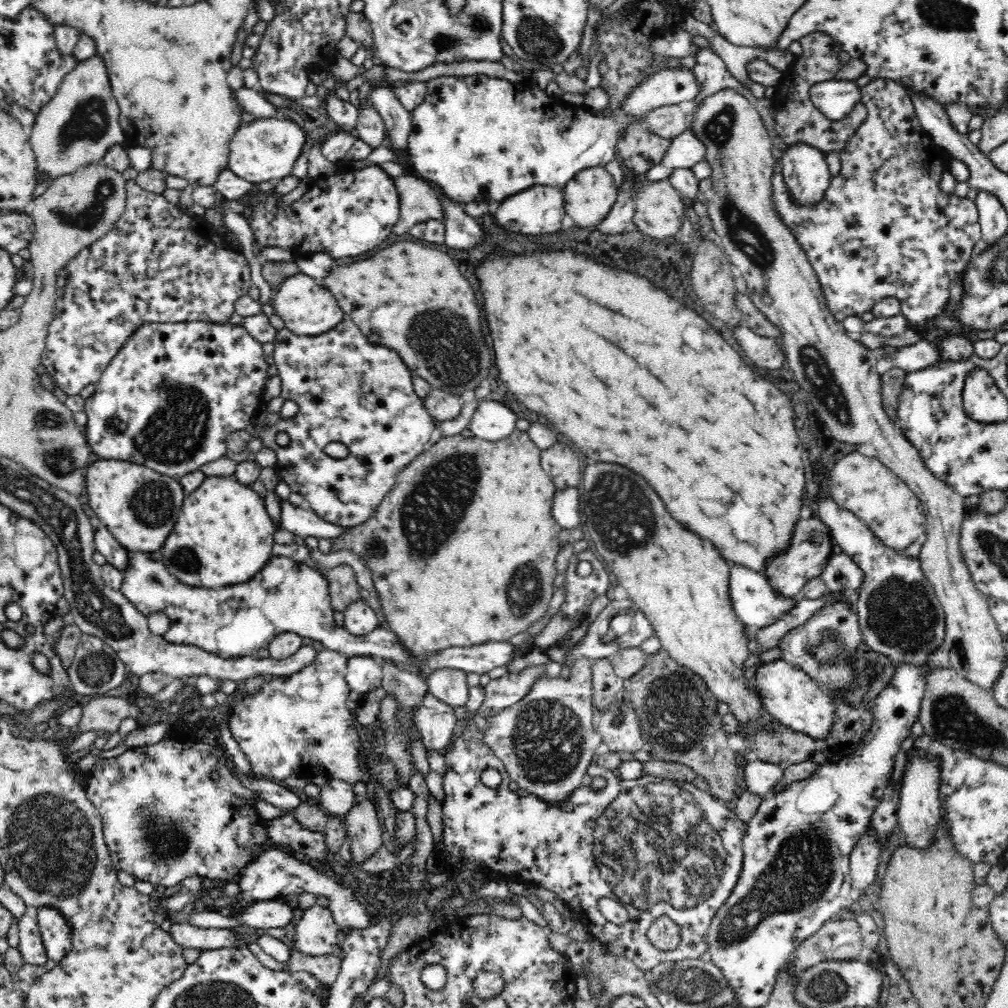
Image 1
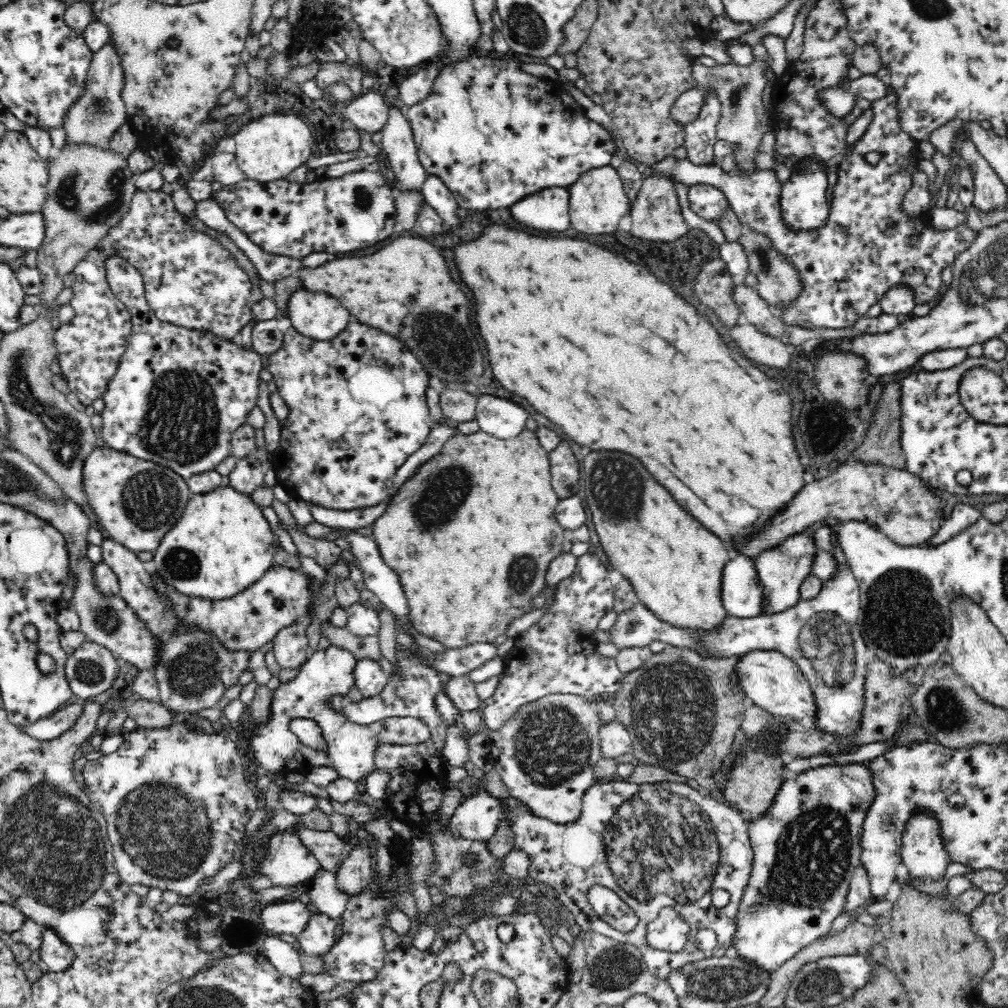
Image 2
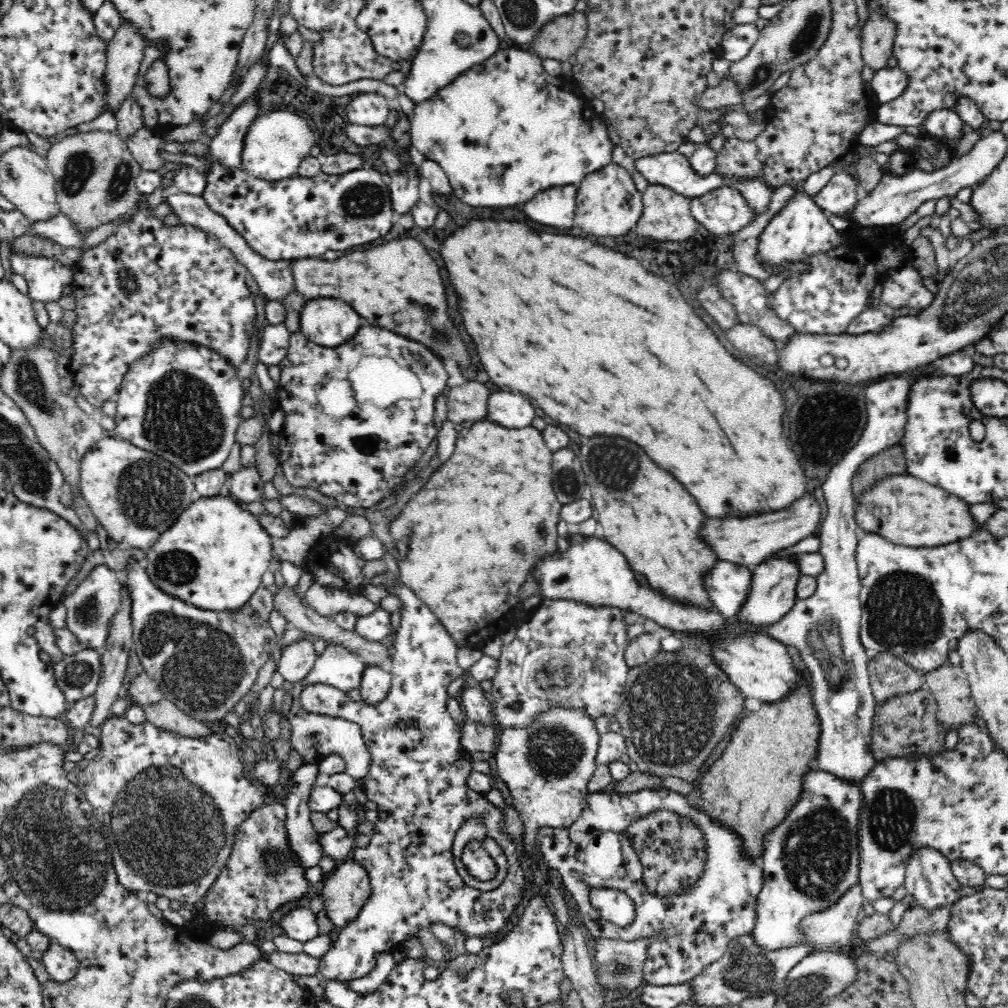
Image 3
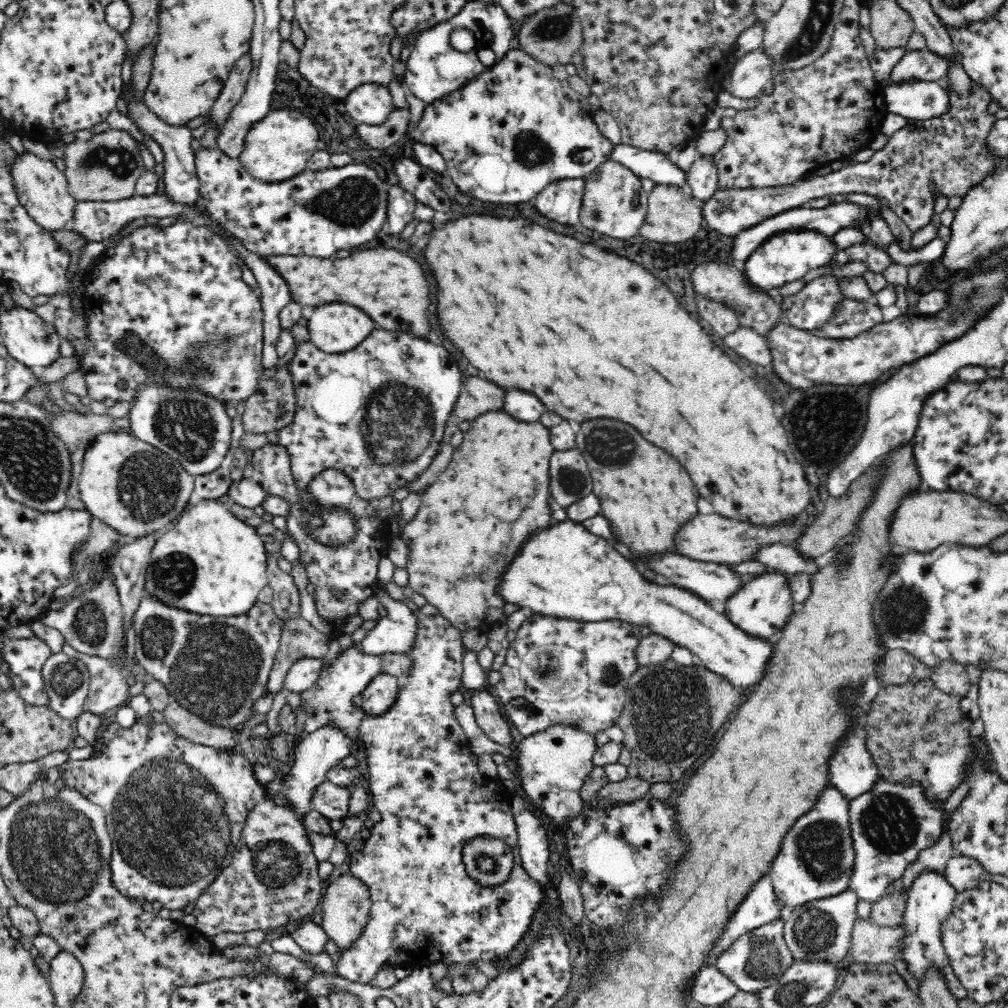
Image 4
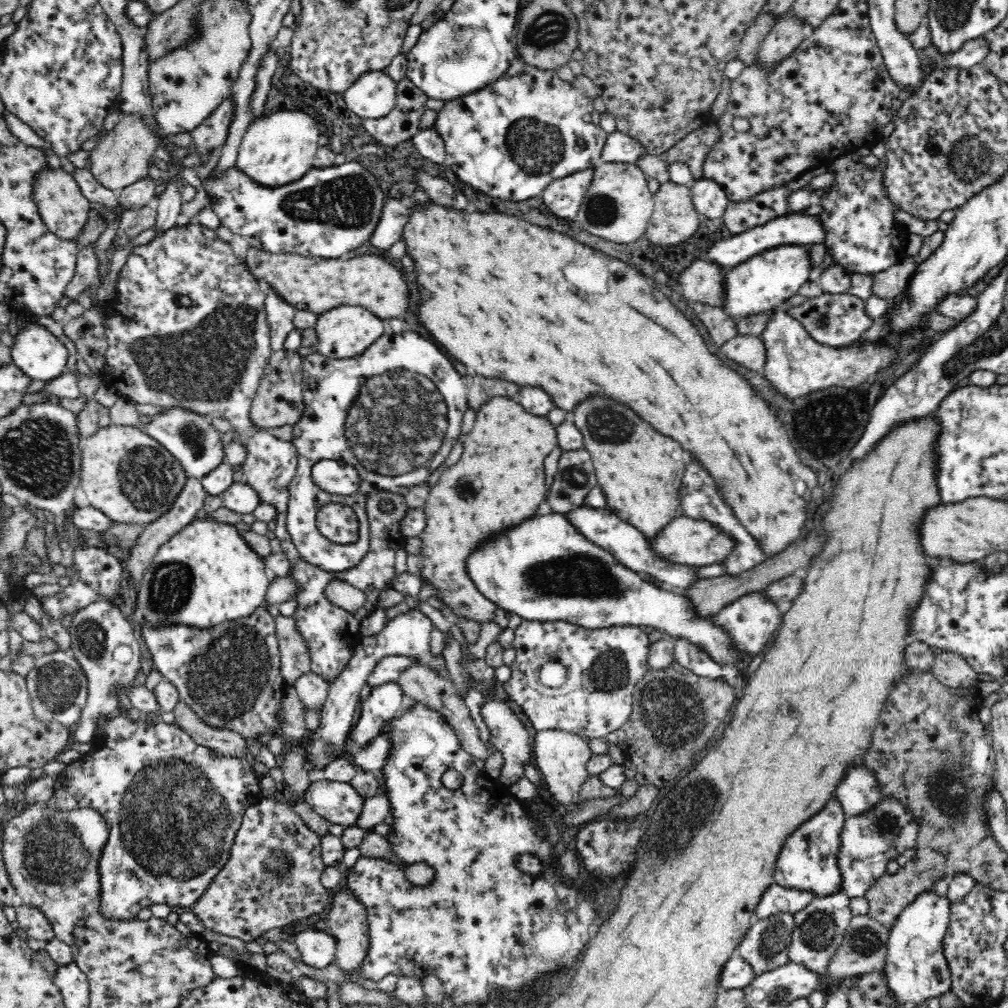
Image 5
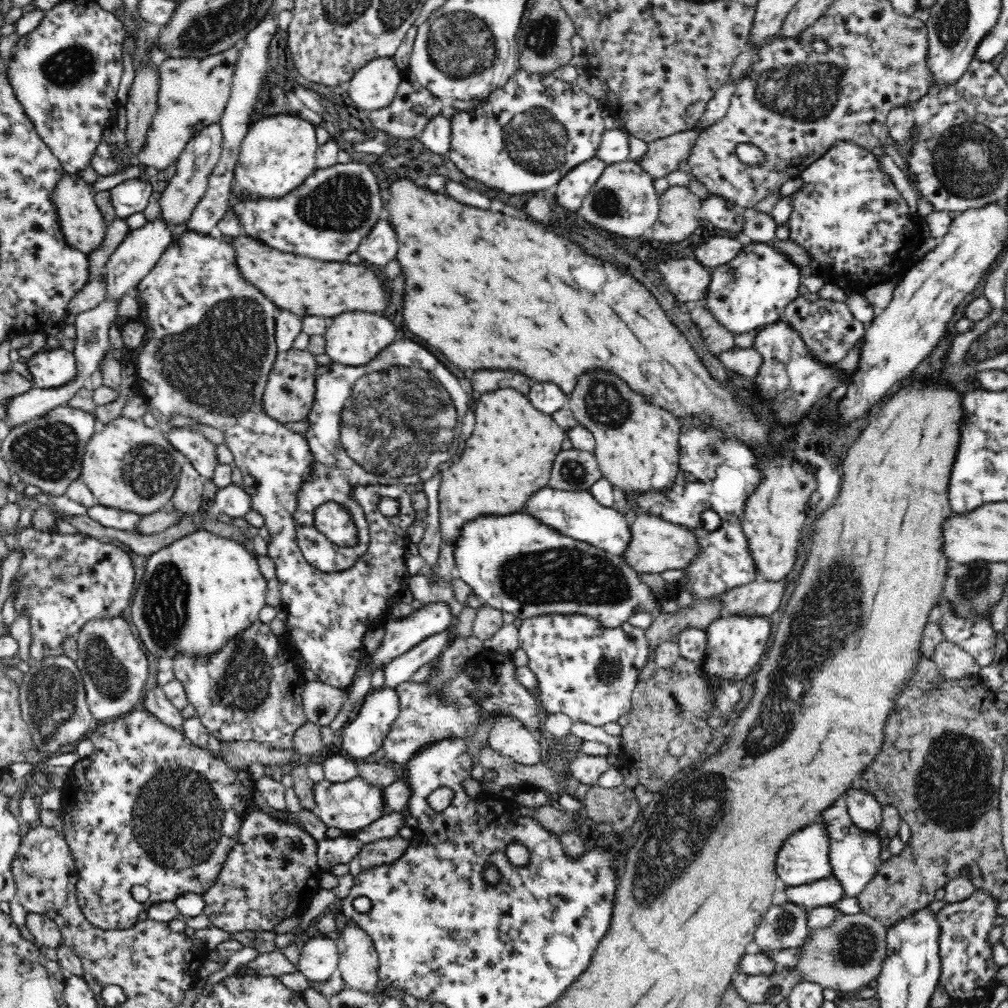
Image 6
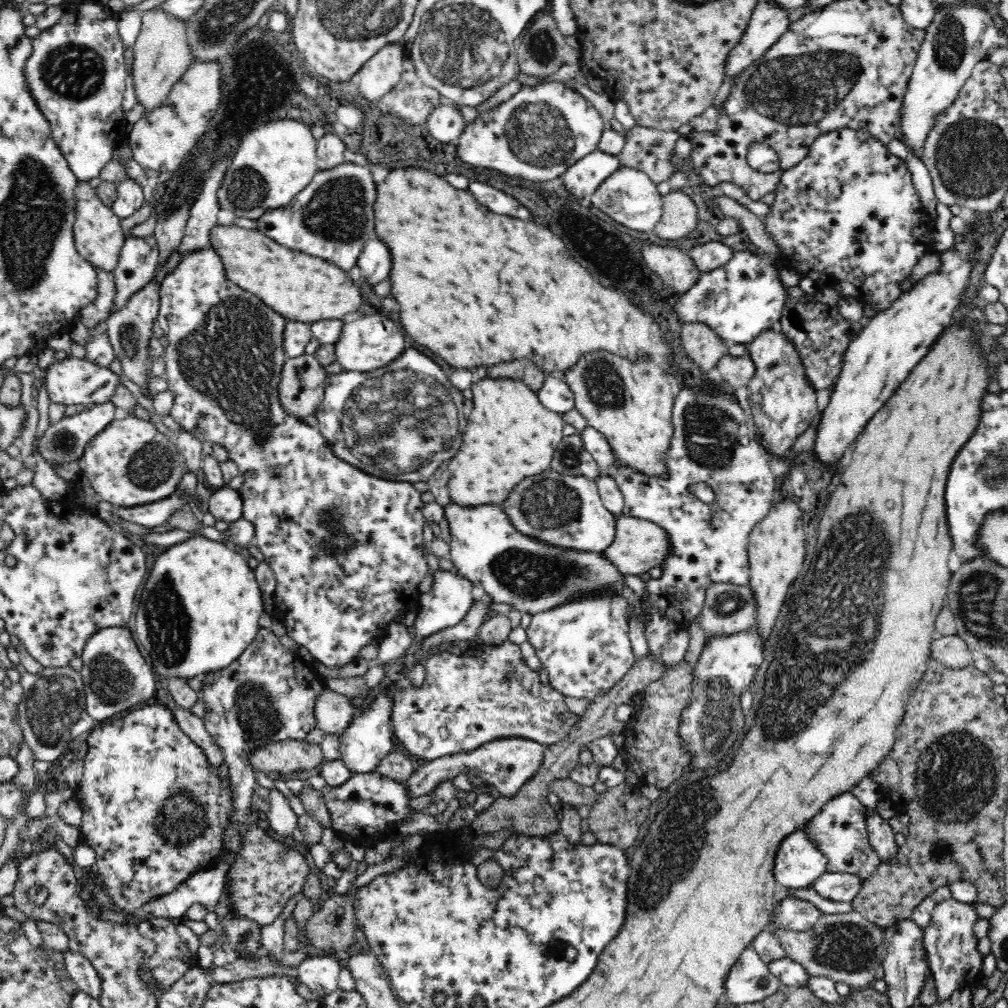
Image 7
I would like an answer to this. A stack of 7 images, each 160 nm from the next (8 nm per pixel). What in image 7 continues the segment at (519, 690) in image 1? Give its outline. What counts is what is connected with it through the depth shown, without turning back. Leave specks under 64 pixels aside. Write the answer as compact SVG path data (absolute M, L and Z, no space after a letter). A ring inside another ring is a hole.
M592 595L589 597L580 597L574 602L569 602L568 604L561 604L556 608L545 610L544 612L533 614L531 616L530 624L525 629L526 631L526 641L534 647L538 658L541 660L543 668L546 670L549 683L552 685L552 689L557 693L560 693L564 698L578 698L586 699L590 706L596 702L598 697L605 695L608 691L611 691L620 681L623 680L626 673L631 669L631 666L636 662L635 654L631 645L631 640L629 639L629 621L626 621L627 614L630 612L631 599L628 595Z

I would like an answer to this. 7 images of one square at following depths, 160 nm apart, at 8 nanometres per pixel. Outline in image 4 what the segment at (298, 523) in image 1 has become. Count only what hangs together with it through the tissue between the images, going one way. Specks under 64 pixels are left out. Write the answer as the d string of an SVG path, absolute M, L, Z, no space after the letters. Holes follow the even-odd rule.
M433 614L428 616L422 616L418 618L418 624L416 624L416 638L410 646L408 652L404 652L404 655L410 659L410 668L406 672L406 676L402 676L400 679L398 696L396 696L396 702L390 706L389 710L385 714L379 716L373 716L365 714L361 719L361 725L359 726L359 739L362 741L363 750L366 757L366 766L368 767L368 793L372 799L372 808L376 815L376 824L369 830L369 838L365 842L362 850L356 850L352 853L349 861L349 872L351 872L356 878L359 878L364 884L368 885L371 896L371 910L368 916L368 922L364 926L362 934L354 942L352 946L342 949L337 955L337 958L333 960L334 972L338 976L351 980L351 982L358 982L361 984L369 984L374 978L377 970L380 970L382 964L388 964L392 968L396 968L399 965L409 965L414 968L416 965L428 966L430 964L445 964L450 962L466 962L472 965L474 960L488 960L488 962L496 962L496 960L505 959L512 948L522 940L522 936L526 936L524 932L528 932L530 924L532 924L531 916L534 916L540 906L544 904L544 900L547 900L547 896L544 895L542 885L534 880L523 867L521 861L521 855L518 845L518 833L517 826L514 820L514 815L510 810L510 801L512 799L512 792L506 790L497 781L485 778L478 769L477 764L472 759L472 750L458 720L455 716L455 707L451 702L451 694L461 688L461 678L463 672L463 654L465 646L463 643L464 635L447 619L440 614ZM486 783L494 783L498 787L496 794L486 794L484 786ZM478 834L489 834L490 836L500 839L508 845L509 849L514 852L514 866L510 875L510 878L503 882L501 885L495 887L483 887L476 884L474 879L468 877L466 869L464 869L464 863L462 863L461 851L463 845L470 841L472 838L479 836Z

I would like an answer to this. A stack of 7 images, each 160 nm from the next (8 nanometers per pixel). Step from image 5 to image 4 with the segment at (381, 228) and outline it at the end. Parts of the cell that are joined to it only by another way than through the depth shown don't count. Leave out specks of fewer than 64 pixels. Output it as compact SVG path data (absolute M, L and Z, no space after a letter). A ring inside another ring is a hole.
M399 184L389 186L388 192L387 222L383 231L390 235L398 235L412 221L417 199Z

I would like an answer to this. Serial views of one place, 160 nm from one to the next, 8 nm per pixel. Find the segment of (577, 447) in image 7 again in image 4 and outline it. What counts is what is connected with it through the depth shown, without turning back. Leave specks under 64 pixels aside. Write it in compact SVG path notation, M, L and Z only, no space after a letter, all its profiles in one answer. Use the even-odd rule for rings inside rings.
M578 449L554 451L549 460L550 490L557 506L566 509L592 493L590 471Z

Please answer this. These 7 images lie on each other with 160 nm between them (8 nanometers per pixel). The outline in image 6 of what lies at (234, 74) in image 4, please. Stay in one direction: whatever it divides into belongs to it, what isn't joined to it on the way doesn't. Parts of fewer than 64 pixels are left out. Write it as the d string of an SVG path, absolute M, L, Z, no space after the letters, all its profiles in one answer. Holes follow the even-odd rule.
M212 122L212 124L208 124L206 128L200 130L195 137L192 137L180 153L180 156L178 156L176 173L172 179L168 180L167 187L159 200L160 215L168 225L188 222L192 211L204 196L210 172L219 161L222 141L223 132L219 122Z

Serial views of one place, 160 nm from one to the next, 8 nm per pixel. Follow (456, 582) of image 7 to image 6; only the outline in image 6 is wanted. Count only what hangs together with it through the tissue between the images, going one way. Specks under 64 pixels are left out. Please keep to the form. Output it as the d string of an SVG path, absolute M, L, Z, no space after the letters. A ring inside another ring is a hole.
M437 602L425 605L421 604L413 613L405 617L387 621L384 625L385 632L380 645L374 652L367 654L367 661L361 661L363 670L372 676L374 671L384 668L389 662L392 662L394 658L402 656L402 654L408 652L411 648L414 648L414 646L420 644L420 642L426 640L429 636L450 629L453 620L454 617L452 616L448 604L445 602Z

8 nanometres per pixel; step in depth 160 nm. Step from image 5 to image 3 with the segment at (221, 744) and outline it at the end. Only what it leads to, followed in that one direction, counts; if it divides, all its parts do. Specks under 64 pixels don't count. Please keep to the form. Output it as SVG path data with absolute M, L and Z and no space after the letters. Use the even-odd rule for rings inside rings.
M163 698L157 704L142 706L142 708L145 710L147 722L166 731L176 732L190 738L207 736L215 731L215 729L206 728L202 721L188 717L166 698Z

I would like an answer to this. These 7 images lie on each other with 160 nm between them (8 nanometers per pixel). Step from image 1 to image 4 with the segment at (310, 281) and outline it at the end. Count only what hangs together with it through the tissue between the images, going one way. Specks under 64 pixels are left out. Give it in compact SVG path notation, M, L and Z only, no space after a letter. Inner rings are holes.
M334 302L314 308L307 327L312 344L328 354L338 354L356 348L376 326L354 306Z

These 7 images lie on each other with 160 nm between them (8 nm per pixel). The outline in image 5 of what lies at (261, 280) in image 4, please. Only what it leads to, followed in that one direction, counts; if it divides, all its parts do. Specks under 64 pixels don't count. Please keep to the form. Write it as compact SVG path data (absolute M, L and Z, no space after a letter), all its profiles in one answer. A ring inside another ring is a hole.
M269 287L265 299L266 318L270 329L270 348L277 351L283 348L288 332L294 328L292 318L296 308L286 303L276 289Z

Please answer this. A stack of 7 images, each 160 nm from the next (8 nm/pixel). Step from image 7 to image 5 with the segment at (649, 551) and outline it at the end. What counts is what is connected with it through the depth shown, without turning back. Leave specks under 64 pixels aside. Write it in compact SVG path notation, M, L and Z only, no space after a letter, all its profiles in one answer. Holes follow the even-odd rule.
M684 515L674 518L649 541L662 558L694 567L724 562L735 545L735 542L719 526L714 526L703 518L690 518Z

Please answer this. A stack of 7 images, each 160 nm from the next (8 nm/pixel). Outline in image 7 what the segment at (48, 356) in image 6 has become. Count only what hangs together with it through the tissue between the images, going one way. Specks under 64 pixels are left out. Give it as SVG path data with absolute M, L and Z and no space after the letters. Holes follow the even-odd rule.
M66 357L64 360L54 360L43 366L45 376L42 378L47 394L52 402L60 404L89 404L91 406L108 402L120 378L110 372L107 367L100 367L85 359Z

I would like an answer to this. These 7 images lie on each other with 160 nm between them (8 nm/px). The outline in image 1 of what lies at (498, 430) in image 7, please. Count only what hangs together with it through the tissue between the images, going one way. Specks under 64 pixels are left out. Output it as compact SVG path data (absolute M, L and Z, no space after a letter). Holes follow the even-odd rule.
M515 429L510 436L496 442L482 440L476 437L464 437L462 435L444 436L429 444L410 464L396 474L396 482L391 487L384 501L377 506L374 513L366 522L360 525L346 527L344 532L333 539L332 550L347 548L363 562L371 572L375 594L381 603L384 617L383 626L398 637L402 647L410 653L410 657L416 661L411 669L422 674L419 664L423 663L434 653L442 652L448 647L469 647L483 645L485 642L508 641L519 632L525 632L534 622L538 622L546 616L550 608L550 600L555 591L554 580L559 573L555 565L555 558L561 551L562 543L558 539L558 532L562 527L552 518L552 498L556 492L556 486L552 484L550 475L544 472L540 464L541 450L534 445L526 431Z

